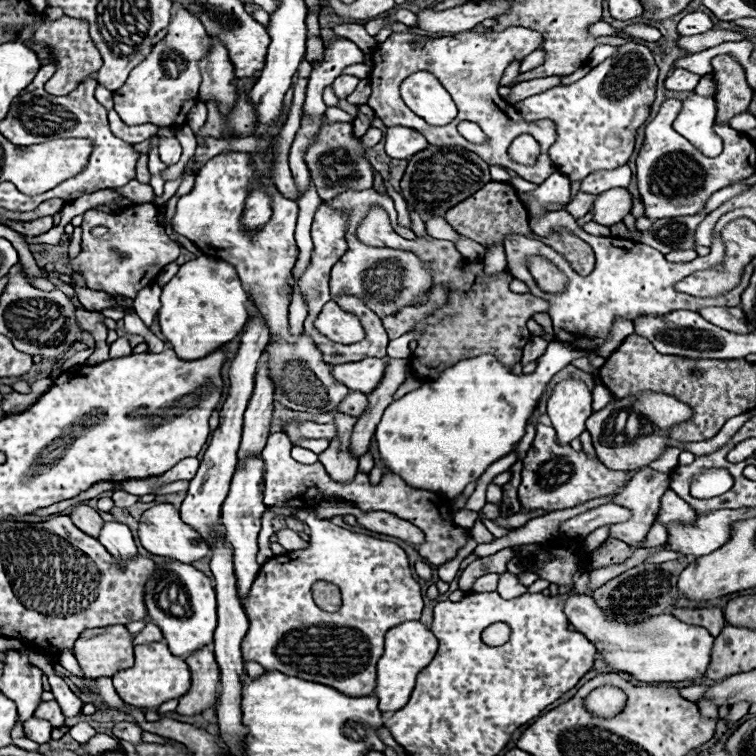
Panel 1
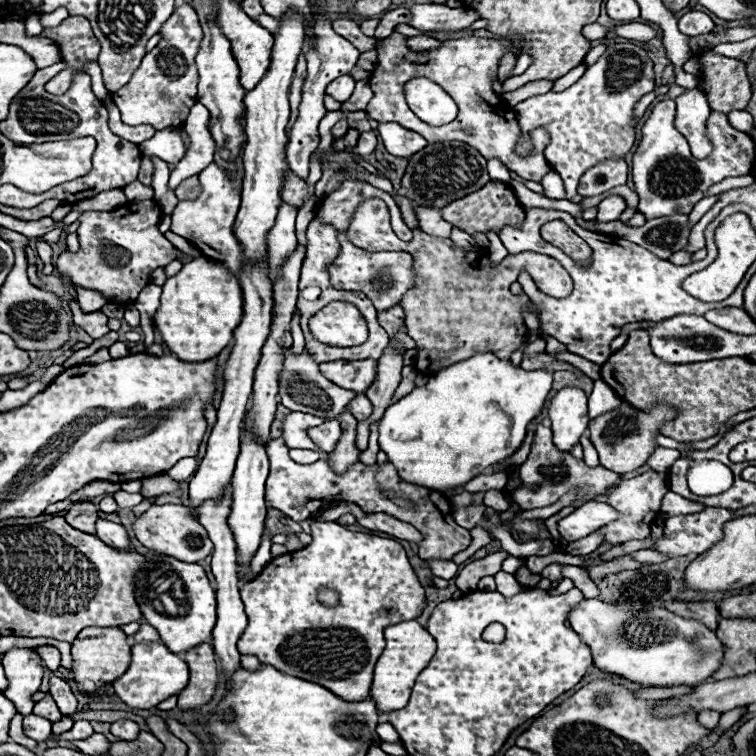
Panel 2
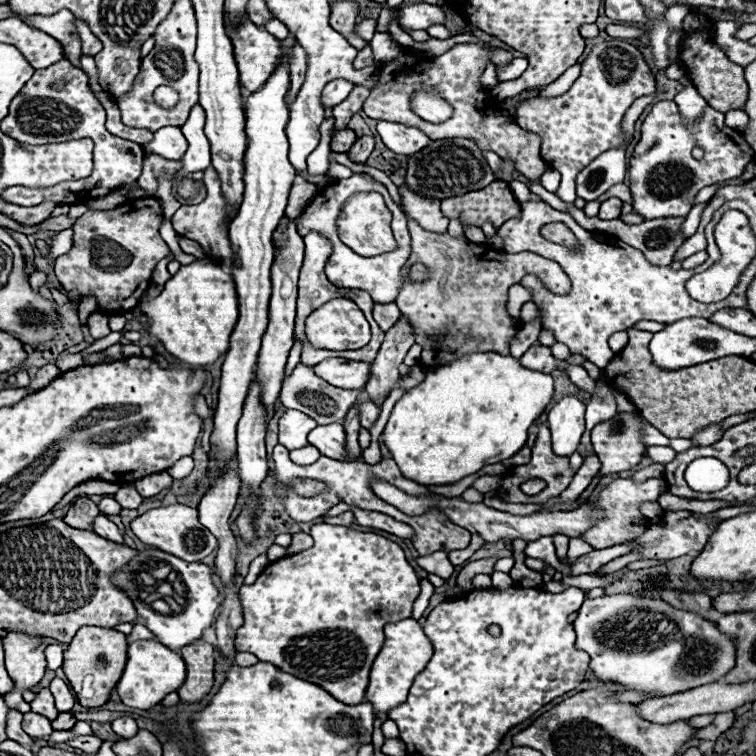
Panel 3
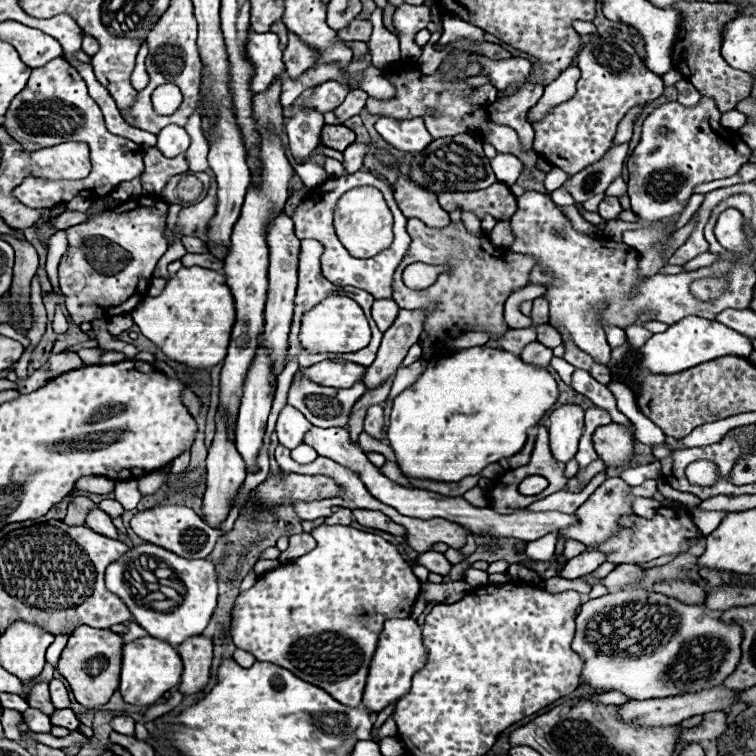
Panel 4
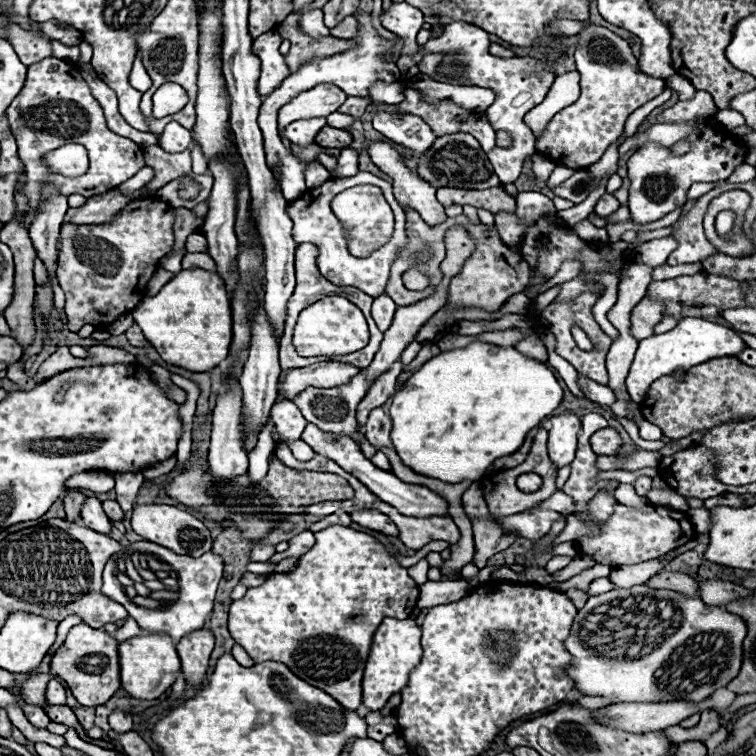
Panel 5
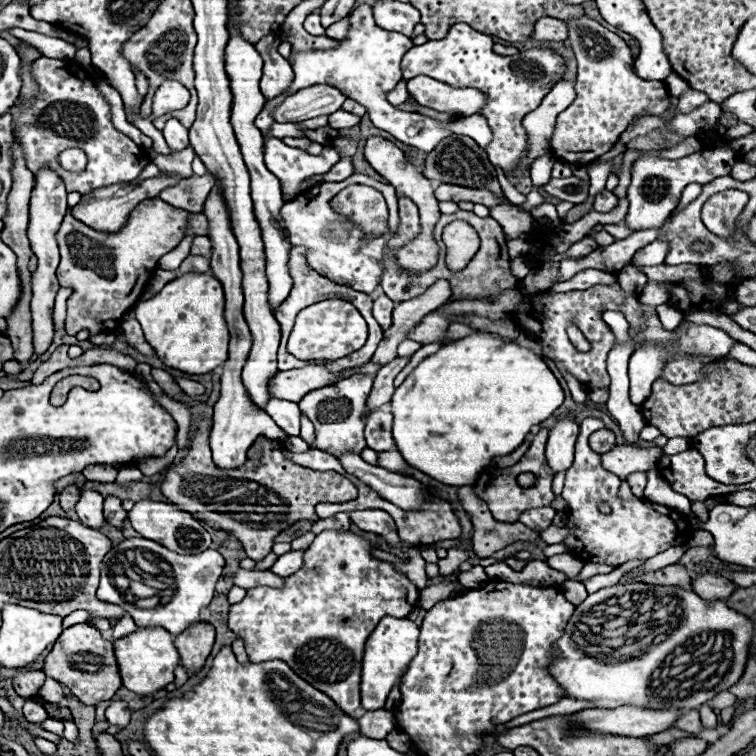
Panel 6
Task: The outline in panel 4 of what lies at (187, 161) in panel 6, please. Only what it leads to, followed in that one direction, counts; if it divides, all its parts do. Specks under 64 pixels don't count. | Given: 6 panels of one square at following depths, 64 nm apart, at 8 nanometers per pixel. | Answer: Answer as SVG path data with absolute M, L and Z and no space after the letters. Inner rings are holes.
M158 148L144 150L144 166L146 166L142 176L144 194L158 194L172 176L188 172L188 162L184 154L176 158L166 158Z

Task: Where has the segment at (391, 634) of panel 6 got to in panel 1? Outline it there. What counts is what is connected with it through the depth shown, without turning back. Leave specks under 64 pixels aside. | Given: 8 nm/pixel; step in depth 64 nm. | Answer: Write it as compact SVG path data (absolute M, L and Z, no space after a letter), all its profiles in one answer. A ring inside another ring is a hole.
M418 620L402 622L386 632L386 648L378 662L378 680L376 680L376 688L374 688L374 694L380 700L378 708L382 712L388 712L388 710L396 712L396 710L404 708L404 704L408 704L418 672L424 670L424 666L428 666L432 662L436 650L438 650L436 636Z

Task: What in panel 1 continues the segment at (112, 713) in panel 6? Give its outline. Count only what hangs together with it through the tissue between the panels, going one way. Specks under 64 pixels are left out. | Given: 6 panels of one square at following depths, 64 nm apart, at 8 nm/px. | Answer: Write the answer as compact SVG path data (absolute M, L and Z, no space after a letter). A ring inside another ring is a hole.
M118 722L118 724L114 724L112 734L120 740L128 740L132 744L138 744L140 736L142 736L142 728L134 722Z

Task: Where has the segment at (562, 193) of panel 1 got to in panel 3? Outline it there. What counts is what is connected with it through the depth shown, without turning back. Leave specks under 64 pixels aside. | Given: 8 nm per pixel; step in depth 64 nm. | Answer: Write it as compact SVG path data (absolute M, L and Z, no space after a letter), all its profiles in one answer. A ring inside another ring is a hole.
M548 168L548 170L542 174L540 184L542 184L548 192L556 192L556 190L558 190L558 186L560 186L560 172L556 172L556 170Z

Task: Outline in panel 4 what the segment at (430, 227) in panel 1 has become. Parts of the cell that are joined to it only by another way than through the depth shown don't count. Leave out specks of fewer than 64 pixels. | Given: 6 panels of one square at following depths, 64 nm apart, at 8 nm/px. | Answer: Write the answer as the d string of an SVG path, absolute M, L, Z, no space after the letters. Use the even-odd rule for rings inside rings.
M400 176L394 184L394 198L404 216L416 216L432 228L442 228L450 222L448 212L440 208L436 194L420 184L412 184L410 176Z

